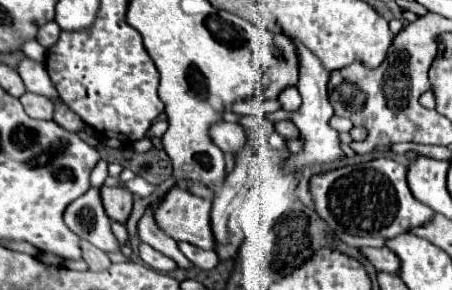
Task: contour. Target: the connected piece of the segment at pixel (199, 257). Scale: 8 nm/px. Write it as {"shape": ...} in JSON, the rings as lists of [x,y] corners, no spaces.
{"shape":[[[179,243],[179,251],[199,269],[213,269],[219,261],[215,251],[203,251],[203,249],[189,245],[189,243]]]}

